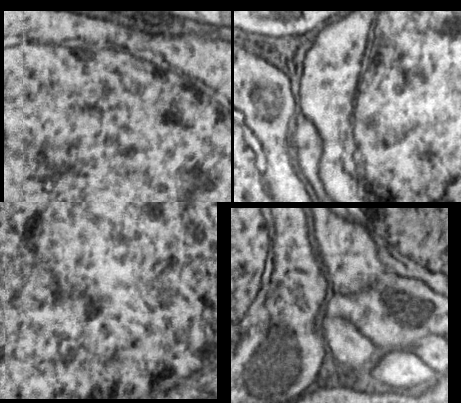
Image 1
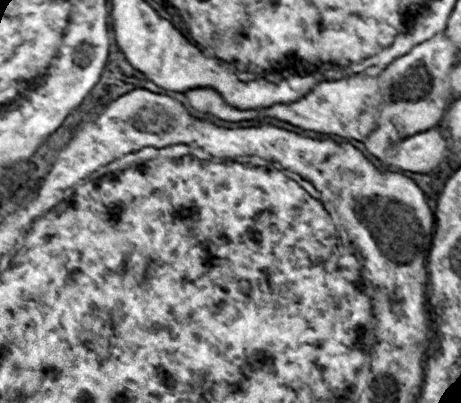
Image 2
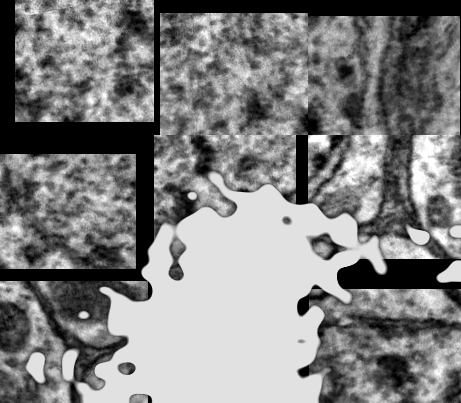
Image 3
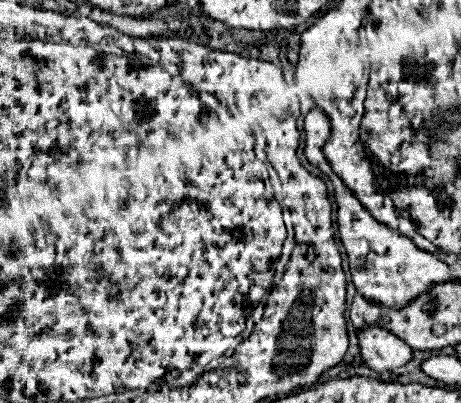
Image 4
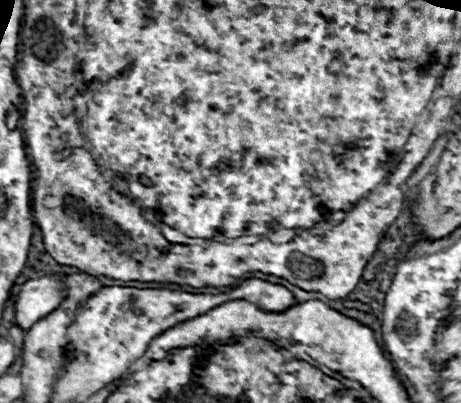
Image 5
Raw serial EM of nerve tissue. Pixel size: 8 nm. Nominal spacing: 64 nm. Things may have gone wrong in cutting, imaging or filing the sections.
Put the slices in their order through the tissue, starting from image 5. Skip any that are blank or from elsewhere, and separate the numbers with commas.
5, 4, 3, 2, 1

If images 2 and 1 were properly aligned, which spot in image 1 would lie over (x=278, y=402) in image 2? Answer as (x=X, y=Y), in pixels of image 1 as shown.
(x=64, y=335)

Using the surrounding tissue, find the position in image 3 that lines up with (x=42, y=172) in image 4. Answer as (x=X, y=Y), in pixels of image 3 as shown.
(x=235, y=30)

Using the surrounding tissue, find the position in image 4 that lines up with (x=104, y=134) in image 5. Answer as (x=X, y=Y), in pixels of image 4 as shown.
(x=211, y=339)

